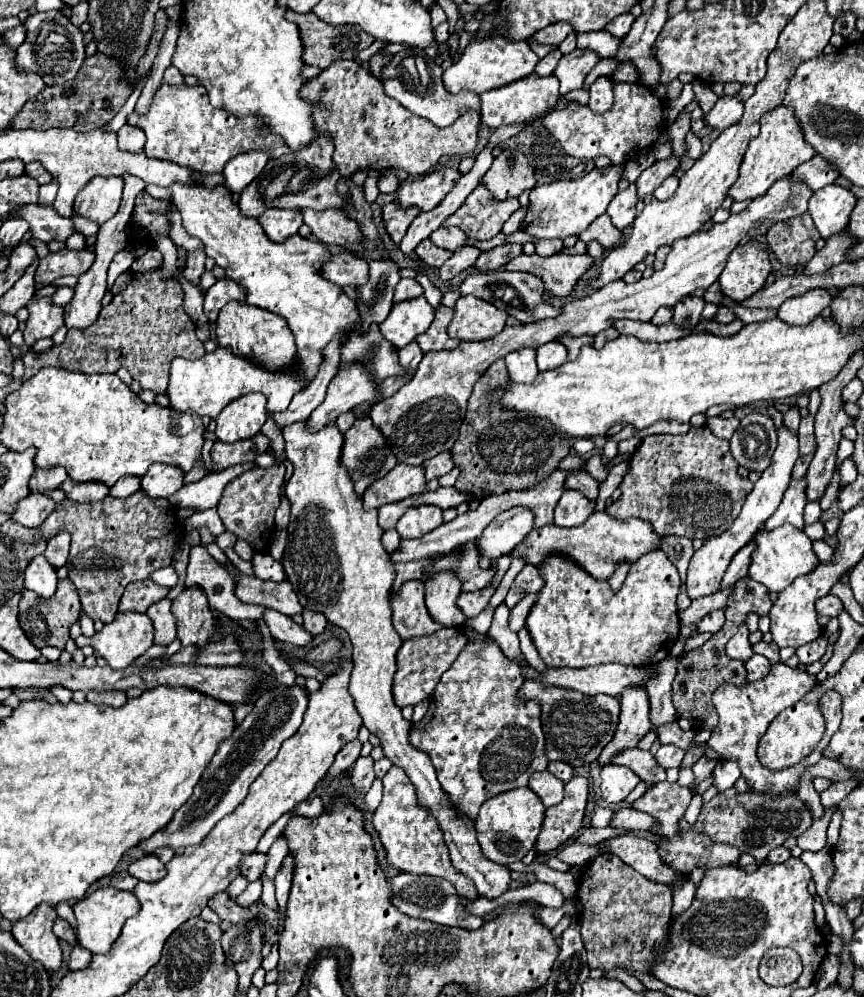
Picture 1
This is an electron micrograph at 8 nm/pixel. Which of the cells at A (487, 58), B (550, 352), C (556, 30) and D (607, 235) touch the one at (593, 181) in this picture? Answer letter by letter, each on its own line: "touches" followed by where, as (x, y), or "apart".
A: apart
B: apart
C: apart
D: touches (590, 223)

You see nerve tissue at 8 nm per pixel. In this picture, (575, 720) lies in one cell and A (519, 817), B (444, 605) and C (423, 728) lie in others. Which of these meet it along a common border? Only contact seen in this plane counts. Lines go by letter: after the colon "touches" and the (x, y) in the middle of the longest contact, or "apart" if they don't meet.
A: apart
B: apart
C: touches (539, 717)

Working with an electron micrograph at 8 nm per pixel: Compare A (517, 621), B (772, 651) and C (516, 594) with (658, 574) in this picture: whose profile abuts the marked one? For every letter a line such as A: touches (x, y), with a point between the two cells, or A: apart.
A: touches (530, 609)
B: apart
C: touches (542, 579)

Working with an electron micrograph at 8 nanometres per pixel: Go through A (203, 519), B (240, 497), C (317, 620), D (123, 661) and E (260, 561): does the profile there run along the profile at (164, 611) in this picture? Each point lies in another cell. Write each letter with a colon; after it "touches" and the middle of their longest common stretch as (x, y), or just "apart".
A: apart
B: apart
C: apart
D: touches (152, 625)
E: apart

